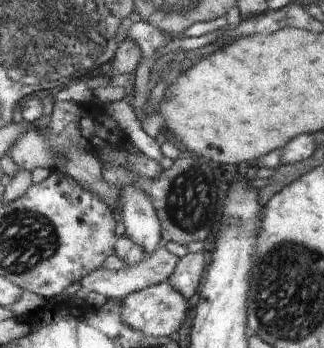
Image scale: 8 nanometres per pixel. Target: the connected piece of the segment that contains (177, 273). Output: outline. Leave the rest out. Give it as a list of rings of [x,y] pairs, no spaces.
[[[188,252],[178,259],[174,273],[170,276],[168,283],[176,291],[180,291],[185,299],[189,300],[200,289],[204,267],[206,267],[206,259],[202,252]]]

